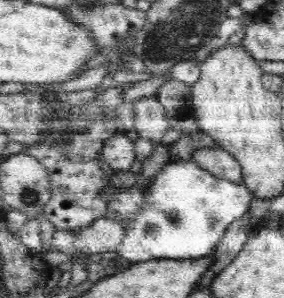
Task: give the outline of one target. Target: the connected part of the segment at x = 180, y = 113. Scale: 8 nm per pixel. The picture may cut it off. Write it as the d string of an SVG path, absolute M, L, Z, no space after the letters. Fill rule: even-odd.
M170 79L159 88L156 98L163 105L165 114L179 121L191 116L192 86L185 82Z

